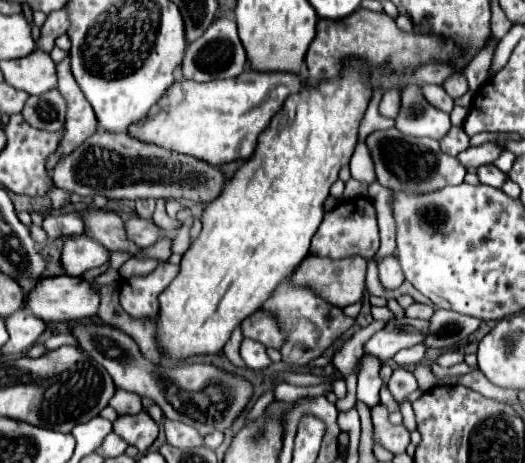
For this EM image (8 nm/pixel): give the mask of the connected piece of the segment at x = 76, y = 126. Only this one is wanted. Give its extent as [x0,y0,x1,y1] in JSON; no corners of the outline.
[47,58,97,172]

